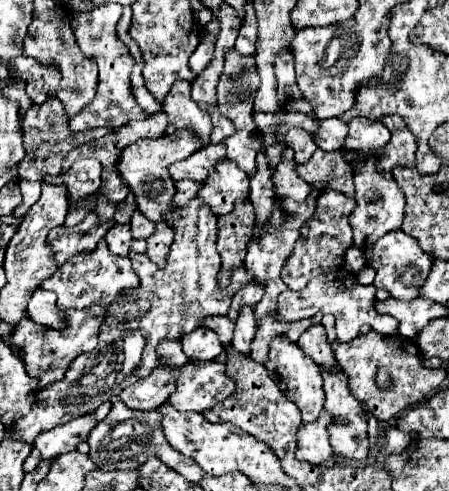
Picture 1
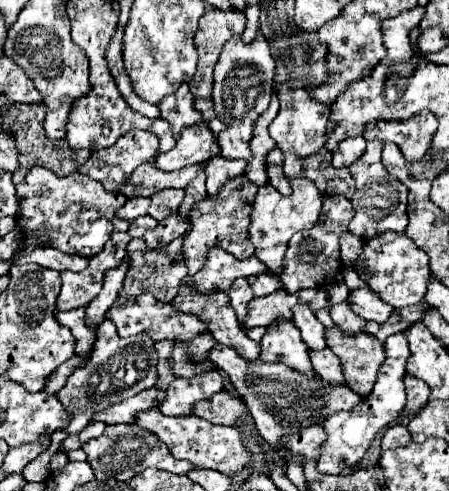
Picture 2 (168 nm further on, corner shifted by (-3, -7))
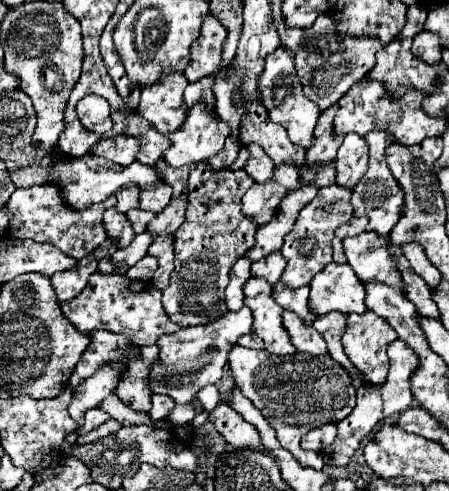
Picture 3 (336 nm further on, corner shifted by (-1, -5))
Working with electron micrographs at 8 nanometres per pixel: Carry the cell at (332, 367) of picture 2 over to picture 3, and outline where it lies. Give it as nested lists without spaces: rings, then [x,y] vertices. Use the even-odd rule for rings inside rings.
[[[284,310],[282,324],[286,332],[290,334],[290,340],[296,346],[296,350],[308,352],[312,356],[328,354],[324,338],[312,326],[302,326],[302,320],[298,318],[298,314],[290,314],[290,310]]]

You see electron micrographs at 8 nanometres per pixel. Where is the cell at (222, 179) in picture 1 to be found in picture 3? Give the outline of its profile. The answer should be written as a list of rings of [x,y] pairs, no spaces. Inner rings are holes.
[[[226,138],[226,144],[224,144],[224,148],[214,156],[214,158],[210,158],[210,164],[212,164],[212,168],[216,168],[216,170],[222,170],[222,168],[226,168],[226,166],[230,166],[236,158],[238,158],[238,152],[240,152],[240,142],[234,142],[234,140],[230,140],[230,138]]]

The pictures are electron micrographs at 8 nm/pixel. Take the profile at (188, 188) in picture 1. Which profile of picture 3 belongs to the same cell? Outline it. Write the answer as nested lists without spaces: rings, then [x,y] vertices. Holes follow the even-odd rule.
[[[168,184],[158,186],[158,190],[140,190],[140,208],[158,214],[166,206],[166,202],[170,202],[170,198],[172,188]]]

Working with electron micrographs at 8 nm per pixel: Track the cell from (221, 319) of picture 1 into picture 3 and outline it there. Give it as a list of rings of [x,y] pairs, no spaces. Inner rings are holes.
[[[92,274],[86,290],[82,290],[70,302],[60,304],[64,316],[84,334],[94,330],[108,330],[128,336],[134,344],[154,344],[162,334],[172,334],[180,326],[170,322],[160,302],[160,290],[154,284],[140,280],[128,280],[124,274]]]

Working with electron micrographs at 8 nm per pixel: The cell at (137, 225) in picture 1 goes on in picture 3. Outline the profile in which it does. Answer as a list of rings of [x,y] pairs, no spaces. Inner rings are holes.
[[[134,208],[134,210],[128,210],[126,212],[132,228],[136,232],[146,232],[146,224],[156,216],[154,212],[148,212],[148,210],[142,210],[142,208]]]

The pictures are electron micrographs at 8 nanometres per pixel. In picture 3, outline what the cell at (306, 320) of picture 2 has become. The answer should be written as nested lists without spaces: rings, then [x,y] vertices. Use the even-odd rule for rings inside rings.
[[[278,282],[278,286],[274,286],[272,292],[274,292],[274,300],[282,308],[296,312],[300,318],[304,318],[306,324],[312,324],[316,320],[316,316],[310,314],[310,310],[308,310],[308,292],[310,292],[308,286],[298,288],[298,290],[286,290],[286,286],[282,286],[282,282]]]

